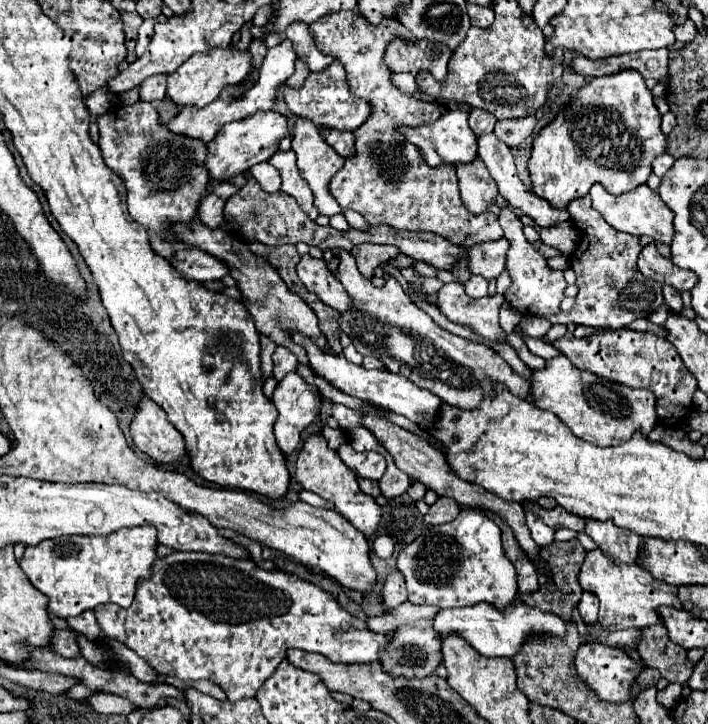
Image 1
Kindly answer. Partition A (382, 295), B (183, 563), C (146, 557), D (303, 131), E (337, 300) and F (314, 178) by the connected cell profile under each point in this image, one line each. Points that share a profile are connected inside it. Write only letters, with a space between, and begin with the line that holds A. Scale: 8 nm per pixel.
A
B
C
D F
E

